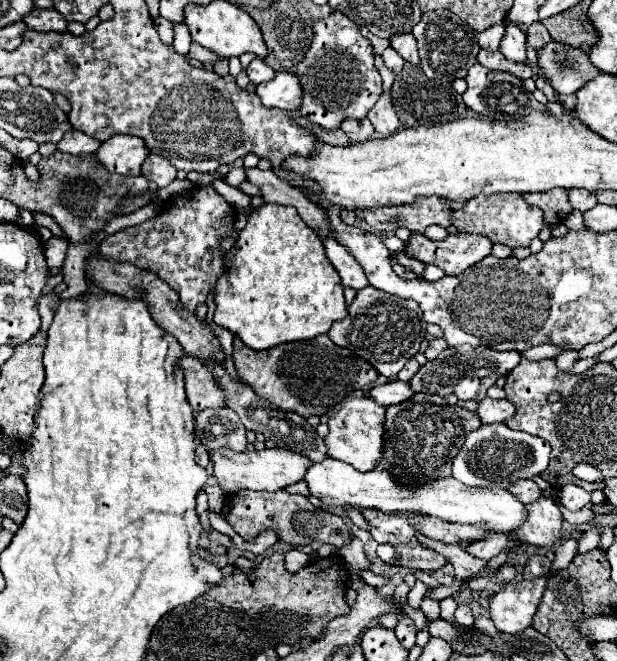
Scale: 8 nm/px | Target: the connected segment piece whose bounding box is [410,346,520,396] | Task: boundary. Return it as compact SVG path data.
M472 346L446 348L436 360L424 364L418 370L418 374L410 380L410 386L416 392L446 396L454 390L454 386L458 384L458 380L462 380L462 376L474 376L474 378L484 378L484 376L492 376L492 374L506 376L508 372L512 372L512 368L516 368L518 362L520 362L518 352L494 352L490 348L472 348Z

